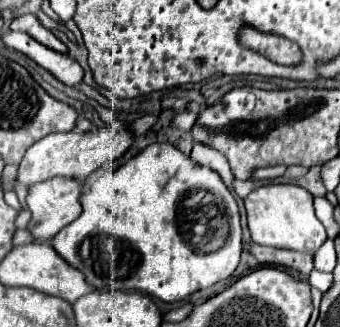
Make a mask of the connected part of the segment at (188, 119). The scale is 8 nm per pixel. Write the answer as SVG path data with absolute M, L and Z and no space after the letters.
M180 112L180 114L176 114L176 118L174 118L174 128L192 130L196 118L198 118L198 112Z

